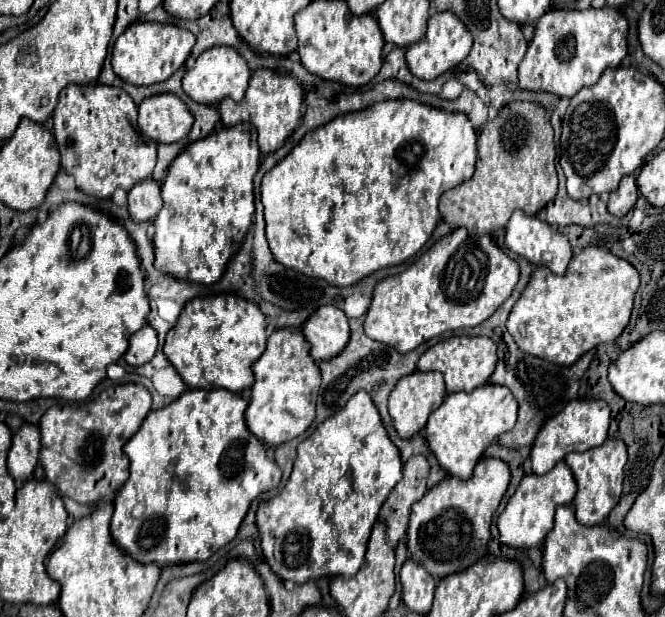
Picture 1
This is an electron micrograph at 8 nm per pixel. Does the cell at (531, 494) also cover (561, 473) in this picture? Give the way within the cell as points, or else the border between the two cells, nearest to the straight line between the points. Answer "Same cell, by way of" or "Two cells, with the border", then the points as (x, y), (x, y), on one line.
Same cell, by way of (533, 496), (549, 478)

